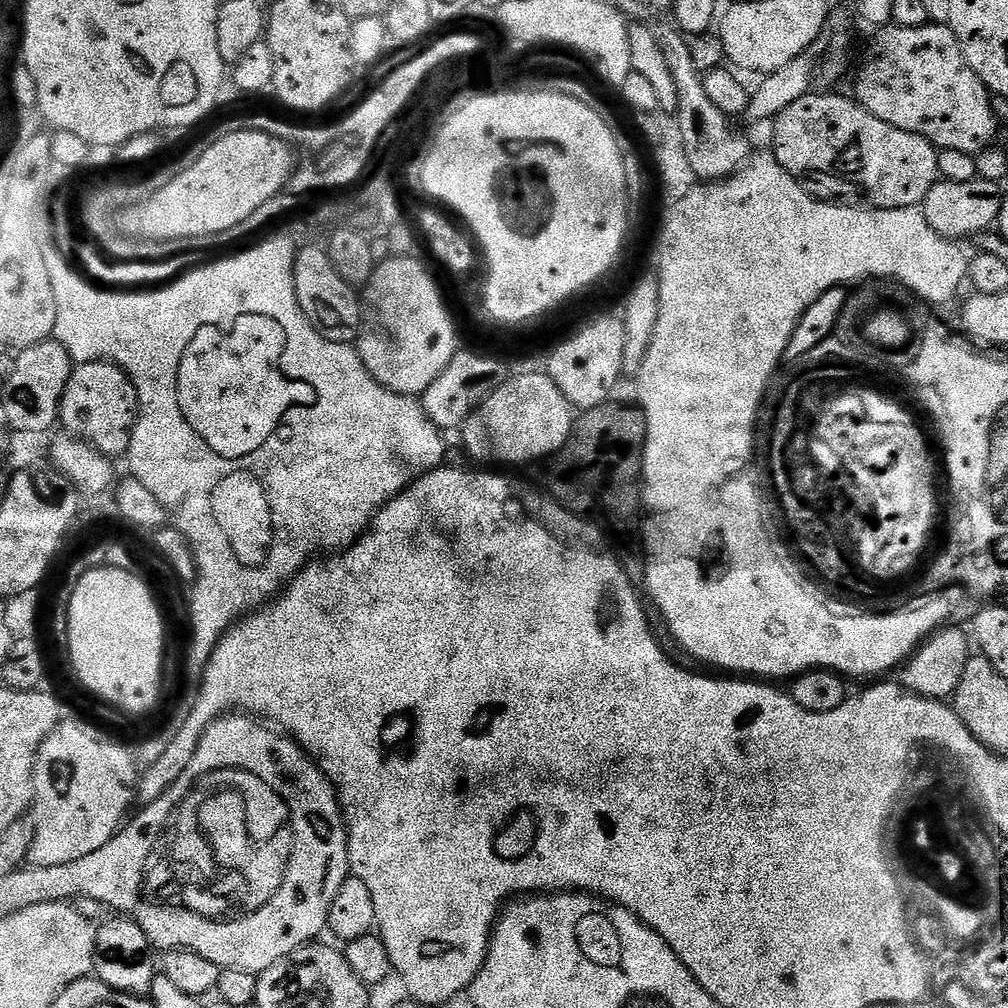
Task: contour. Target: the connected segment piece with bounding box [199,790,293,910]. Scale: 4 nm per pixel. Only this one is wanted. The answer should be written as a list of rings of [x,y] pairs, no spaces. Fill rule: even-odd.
[[[235,790],[224,791],[203,801],[199,812],[199,826],[219,867],[242,875],[246,884],[247,907],[255,910],[270,902],[285,881],[286,870],[293,854],[293,833],[285,826],[278,830],[272,840],[256,843],[247,829],[245,814],[243,795]]]

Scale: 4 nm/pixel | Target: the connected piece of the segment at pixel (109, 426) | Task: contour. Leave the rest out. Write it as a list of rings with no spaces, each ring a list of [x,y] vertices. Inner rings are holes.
[[[99,360],[73,367],[70,382],[66,382],[66,390],[62,394],[59,423],[63,431],[74,436],[76,440],[84,441],[106,457],[117,458],[116,456],[123,457],[128,451],[139,411],[140,403],[136,387],[130,382],[128,375],[117,364]]]

